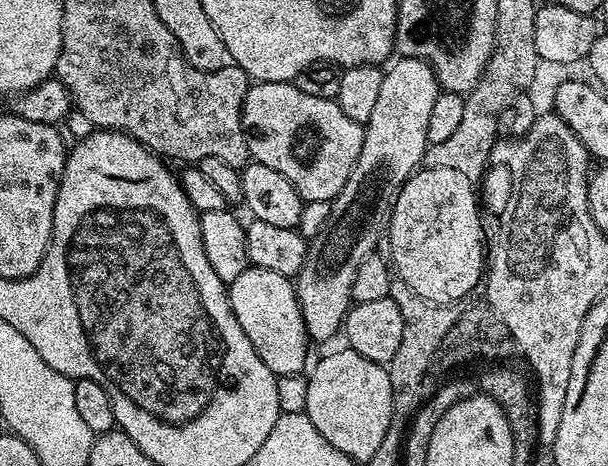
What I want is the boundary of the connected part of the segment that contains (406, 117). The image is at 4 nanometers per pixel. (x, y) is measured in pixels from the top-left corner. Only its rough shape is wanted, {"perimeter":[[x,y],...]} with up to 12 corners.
{"perimeter":[[422,57],[384,69],[362,155],[294,278],[304,332],[341,332],[424,161],[442,90]]}

